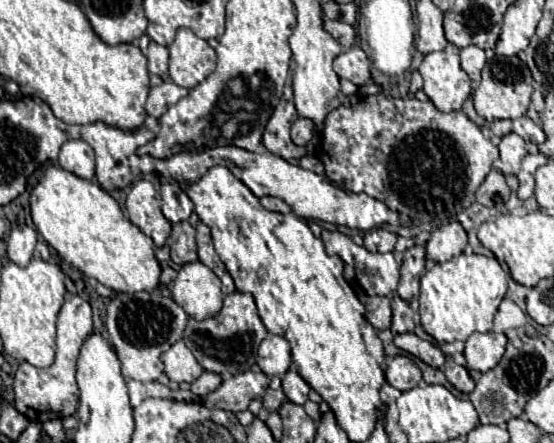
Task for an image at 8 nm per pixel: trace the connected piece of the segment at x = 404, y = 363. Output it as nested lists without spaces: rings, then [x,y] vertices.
[[[394,356],[388,360],[386,380],[390,386],[406,392],[422,382],[422,372],[410,356]]]

